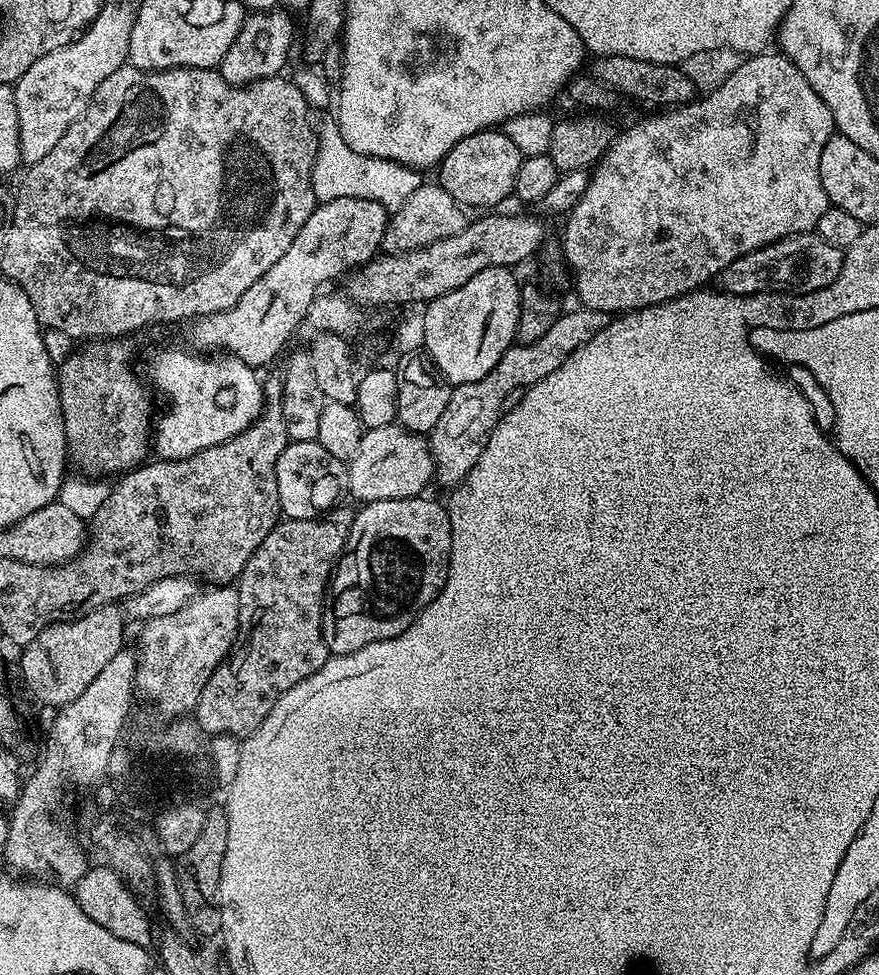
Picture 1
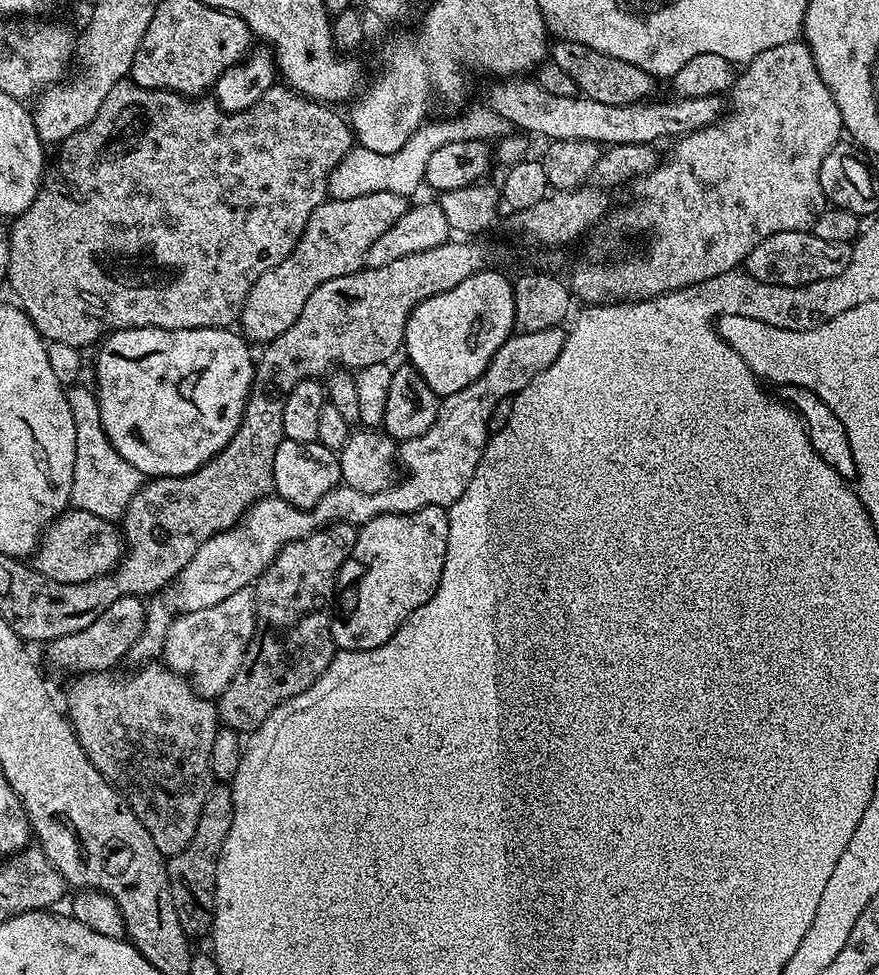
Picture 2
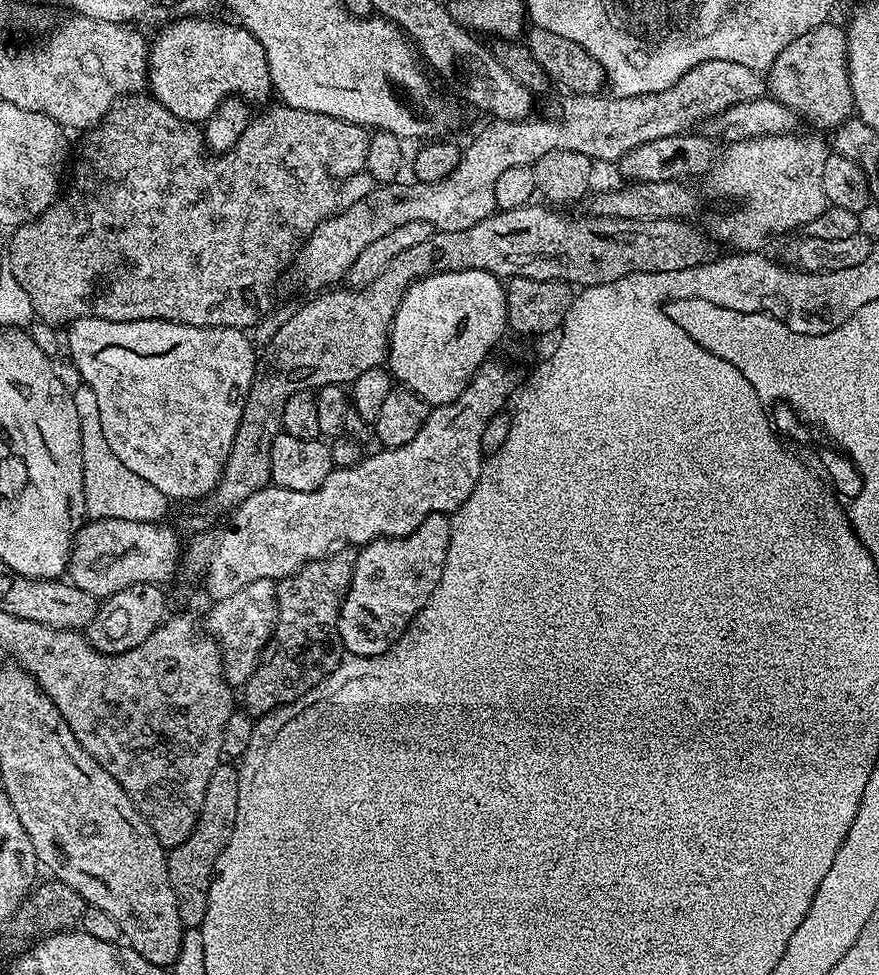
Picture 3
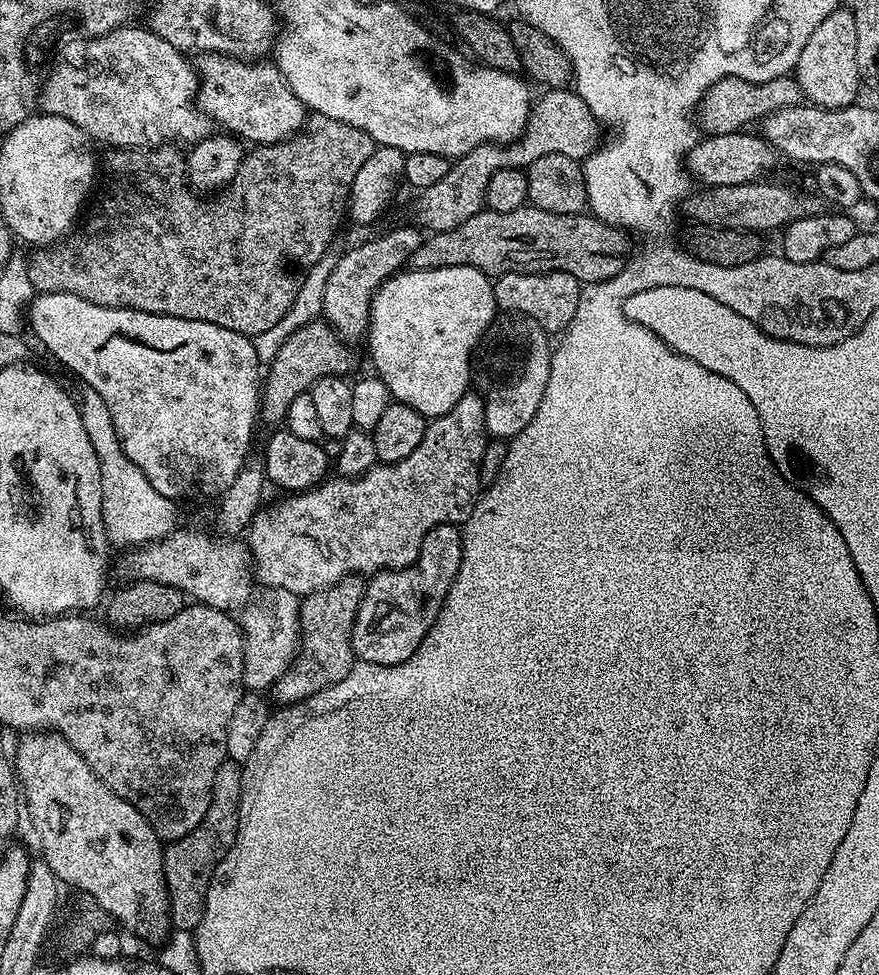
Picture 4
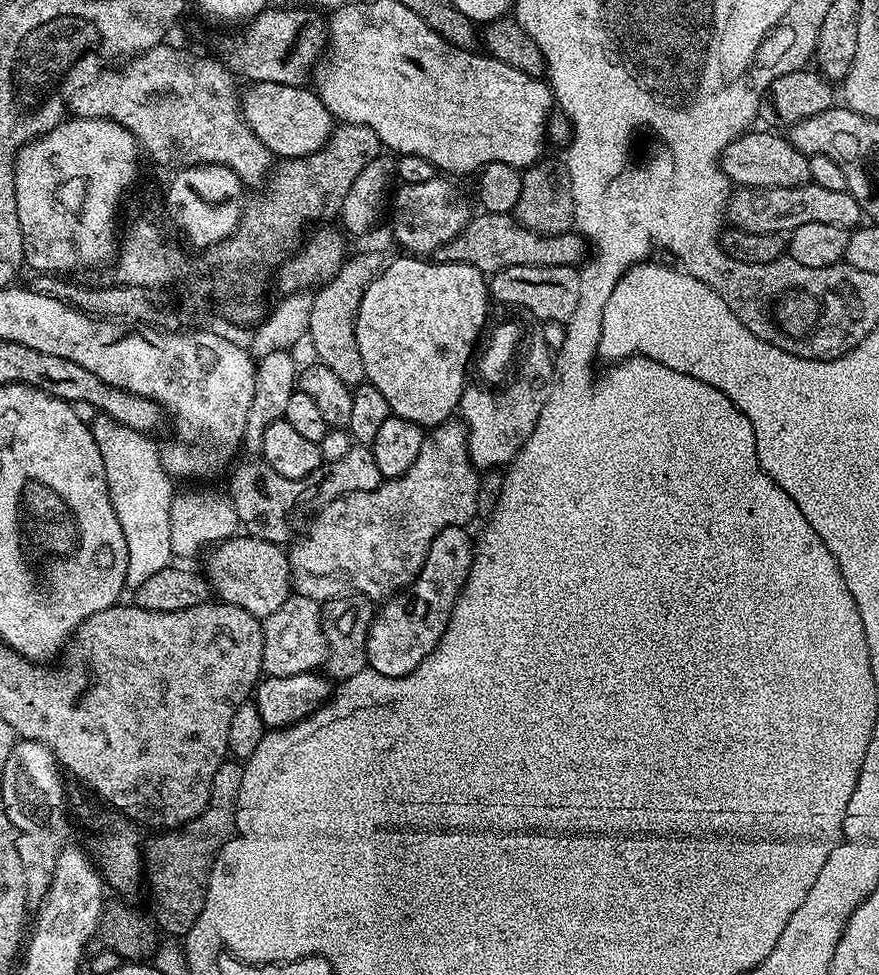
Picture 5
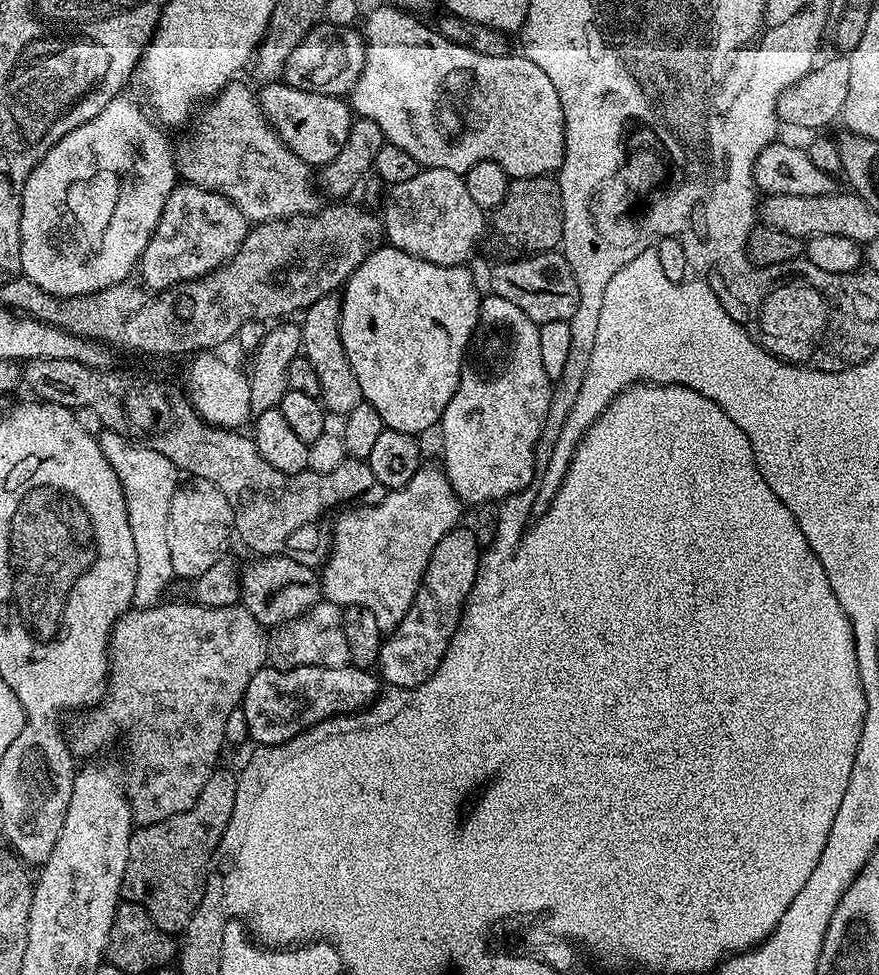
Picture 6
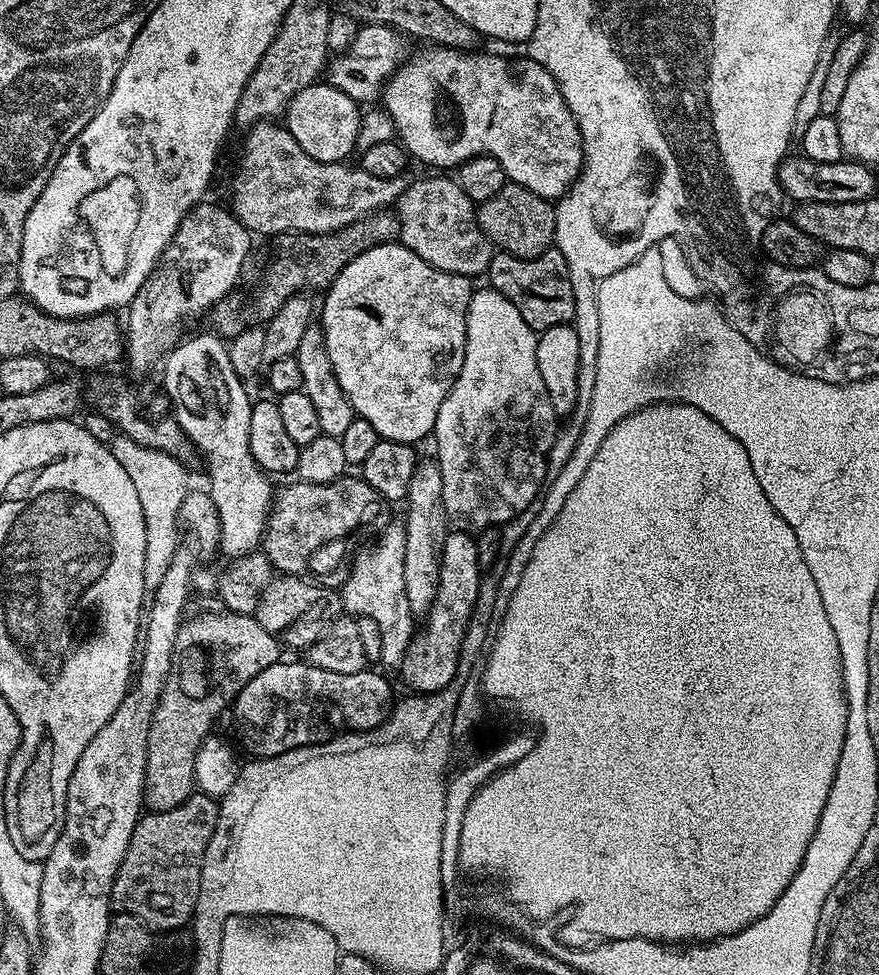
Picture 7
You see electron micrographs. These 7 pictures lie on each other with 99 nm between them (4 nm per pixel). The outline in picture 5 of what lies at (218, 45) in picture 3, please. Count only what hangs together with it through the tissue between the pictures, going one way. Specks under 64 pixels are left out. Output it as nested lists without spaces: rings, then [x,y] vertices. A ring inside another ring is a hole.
[[[258,82],[257,84],[249,83],[248,89],[243,89],[240,96],[240,113],[244,115],[244,120],[258,134],[262,146],[271,152],[273,157],[293,160],[299,156],[309,156],[318,150],[322,150],[325,142],[332,137],[334,131],[334,117],[330,110],[316,95],[315,91],[308,86],[282,86],[278,82]]]

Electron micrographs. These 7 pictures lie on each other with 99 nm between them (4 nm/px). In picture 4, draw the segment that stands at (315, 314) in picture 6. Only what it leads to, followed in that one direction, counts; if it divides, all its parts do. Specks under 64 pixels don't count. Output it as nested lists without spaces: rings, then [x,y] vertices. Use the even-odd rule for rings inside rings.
[[[392,228],[373,240],[362,241],[357,248],[349,247],[338,259],[338,266],[327,279],[321,310],[323,319],[345,341],[353,342],[367,333],[374,294],[411,261],[414,250],[418,250],[422,242],[421,229],[416,228]]]

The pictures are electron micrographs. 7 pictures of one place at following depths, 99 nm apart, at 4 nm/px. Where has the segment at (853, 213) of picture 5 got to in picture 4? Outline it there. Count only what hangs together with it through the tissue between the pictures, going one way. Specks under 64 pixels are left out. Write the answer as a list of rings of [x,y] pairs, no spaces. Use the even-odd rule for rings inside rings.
[[[753,182],[738,186],[701,187],[693,191],[688,199],[683,201],[682,212],[692,219],[693,225],[705,224],[726,230],[742,230],[743,232],[758,232],[769,234],[777,228],[783,229],[798,218],[806,218],[818,214],[822,210],[822,200],[811,191],[799,192],[796,188],[783,188],[780,184],[764,184],[768,182]]]

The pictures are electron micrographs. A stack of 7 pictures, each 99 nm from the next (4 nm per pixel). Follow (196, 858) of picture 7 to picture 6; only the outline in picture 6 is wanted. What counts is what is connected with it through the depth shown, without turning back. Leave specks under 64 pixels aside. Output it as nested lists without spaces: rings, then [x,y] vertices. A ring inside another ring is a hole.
[[[225,766],[217,767],[202,786],[202,794],[190,810],[174,814],[162,822],[137,827],[130,838],[130,858],[126,858],[126,874],[120,887],[127,903],[142,906],[164,932],[187,932],[204,897],[208,867],[214,850],[230,822],[235,802],[237,773]]]

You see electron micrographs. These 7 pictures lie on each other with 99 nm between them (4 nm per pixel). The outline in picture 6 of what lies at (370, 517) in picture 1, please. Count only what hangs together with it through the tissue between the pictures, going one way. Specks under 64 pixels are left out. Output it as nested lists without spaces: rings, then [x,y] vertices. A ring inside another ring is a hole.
[[[457,526],[434,546],[424,580],[415,594],[410,610],[395,630],[381,641],[378,670],[393,689],[413,688],[433,676],[441,664],[454,630],[464,614],[464,600],[472,592],[480,569],[482,545],[468,526]]]

